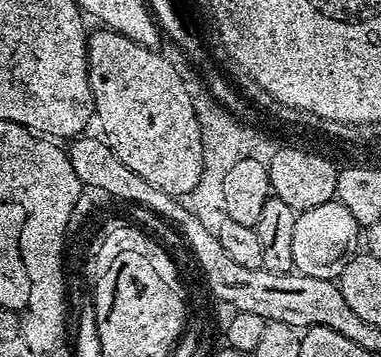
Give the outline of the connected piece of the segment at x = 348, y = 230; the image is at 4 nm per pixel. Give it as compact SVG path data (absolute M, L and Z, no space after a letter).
M337 200L316 204L316 208L301 211L295 217L292 228L292 264L294 270L304 276L316 276L316 280L337 280L342 274L347 255L355 249L353 246L357 238L359 241L360 227L358 221L352 216L352 212L348 212L348 208L344 208L344 204L340 204Z

